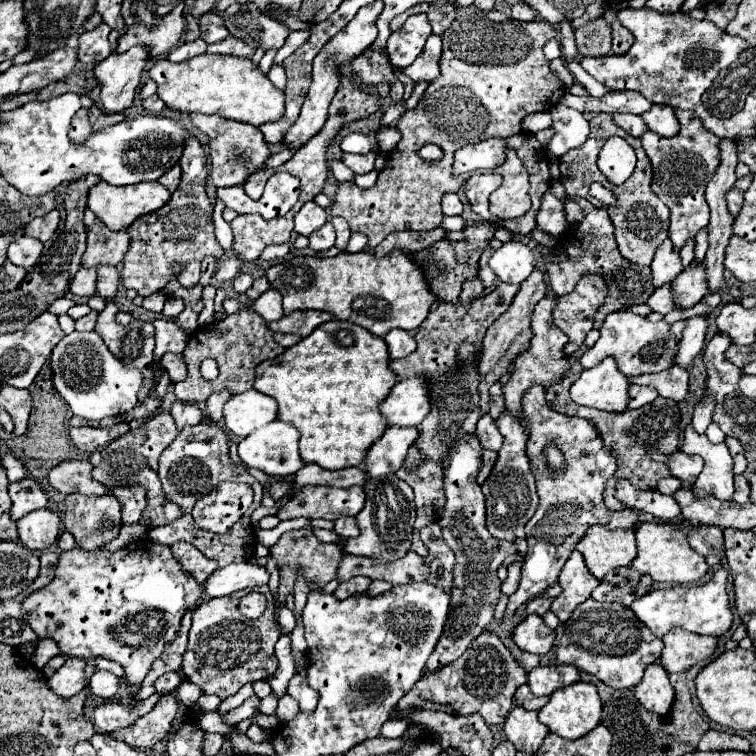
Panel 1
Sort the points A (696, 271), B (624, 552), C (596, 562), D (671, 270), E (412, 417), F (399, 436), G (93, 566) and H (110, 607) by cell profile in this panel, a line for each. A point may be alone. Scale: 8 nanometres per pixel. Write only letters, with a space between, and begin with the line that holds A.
A
B C
D
E
F
G H

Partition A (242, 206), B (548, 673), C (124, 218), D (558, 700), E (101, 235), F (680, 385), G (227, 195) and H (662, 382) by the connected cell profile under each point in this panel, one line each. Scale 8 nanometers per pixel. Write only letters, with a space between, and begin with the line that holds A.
A G
B
C
D
E
F H

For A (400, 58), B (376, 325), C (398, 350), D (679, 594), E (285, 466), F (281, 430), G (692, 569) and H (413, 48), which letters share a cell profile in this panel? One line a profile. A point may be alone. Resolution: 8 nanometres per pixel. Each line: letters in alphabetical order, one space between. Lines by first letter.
A H
B
C
D
E F
G

